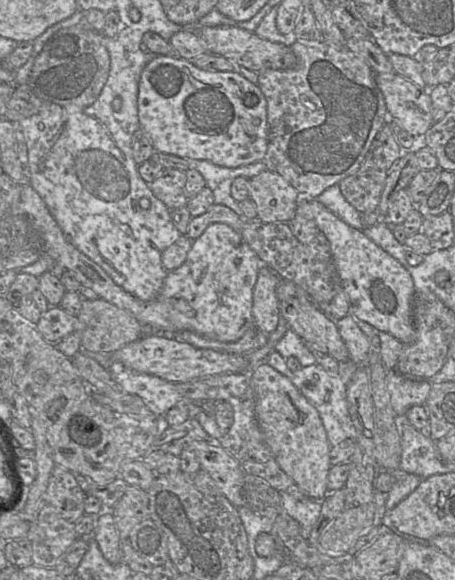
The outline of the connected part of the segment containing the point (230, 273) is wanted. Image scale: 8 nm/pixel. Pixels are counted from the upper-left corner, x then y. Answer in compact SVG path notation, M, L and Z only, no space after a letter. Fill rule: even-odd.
M32 186L22 187L20 206L41 238L43 254L63 265L66 271L72 271L82 286L91 288L100 299L133 315L145 328L169 335L189 330L212 340L235 342L254 327L252 295L262 263L229 225L210 224L199 238L193 240L185 262L167 272L157 298L142 301L117 285L99 265L65 239L47 205Z

